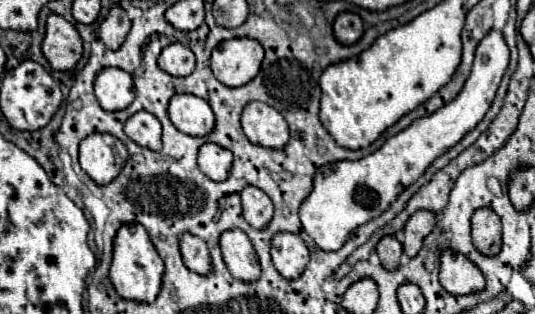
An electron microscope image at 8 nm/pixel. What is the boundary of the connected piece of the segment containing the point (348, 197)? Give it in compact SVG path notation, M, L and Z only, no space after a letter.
M490 30L490 34L480 40L472 72L452 102L424 118L414 120L408 128L388 138L374 154L368 154L360 160L338 160L320 166L314 174L312 190L300 206L302 226L316 242L316 246L322 250L338 250L356 226L380 216L390 206L390 202L396 200L402 188L416 182L424 174L434 158L458 144L462 136L468 134L490 108L490 102L494 100L500 80L508 68L508 58L510 50L502 32Z

